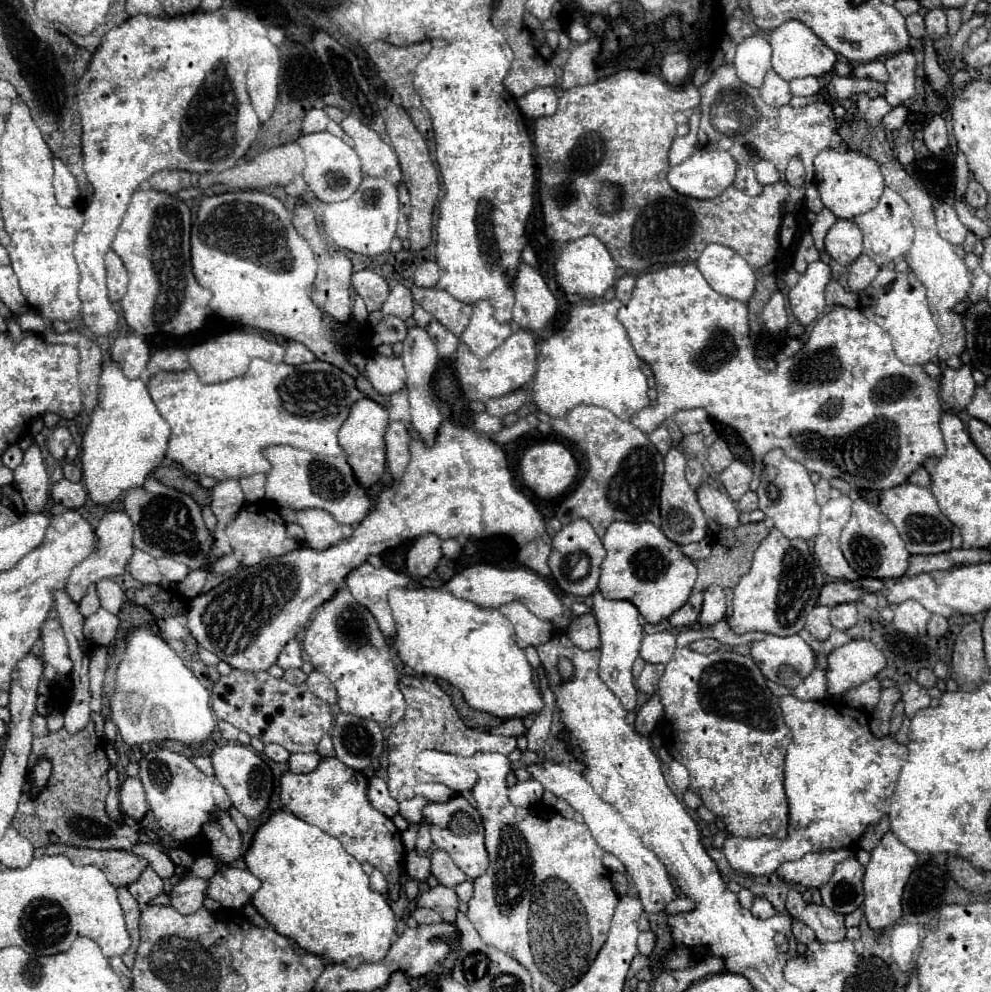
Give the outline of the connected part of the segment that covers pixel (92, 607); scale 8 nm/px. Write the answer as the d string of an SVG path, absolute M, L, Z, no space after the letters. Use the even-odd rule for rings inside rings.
M91 587L89 593L81 599L81 603L79 603L79 611L81 611L83 619L87 619L87 617L93 615L97 609L99 609L99 599L97 599L97 595L95 595L95 589Z

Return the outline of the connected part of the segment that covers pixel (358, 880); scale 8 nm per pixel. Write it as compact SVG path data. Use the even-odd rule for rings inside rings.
M279 809L259 825L243 861L263 883L249 901L279 935L349 967L385 957L395 939L395 917L385 897L369 889L361 863L335 837Z

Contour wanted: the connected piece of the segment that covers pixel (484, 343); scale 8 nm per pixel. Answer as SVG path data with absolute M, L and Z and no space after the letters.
M477 301L473 305L471 321L461 335L461 341L471 347L479 357L487 357L495 347L499 347L511 333L509 323L499 323L493 315L493 303Z

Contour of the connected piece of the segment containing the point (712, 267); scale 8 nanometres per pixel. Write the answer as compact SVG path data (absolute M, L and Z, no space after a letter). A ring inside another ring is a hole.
M711 243L697 259L697 267L713 291L731 299L749 301L755 289L755 271L733 249Z

